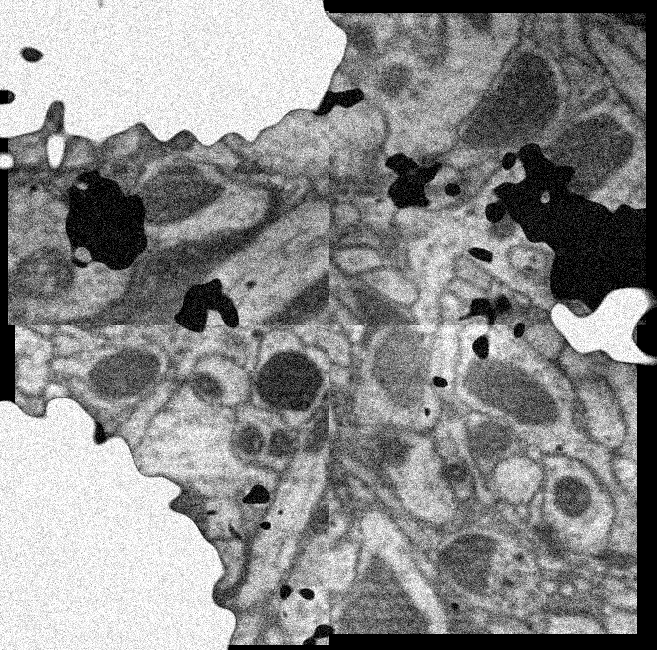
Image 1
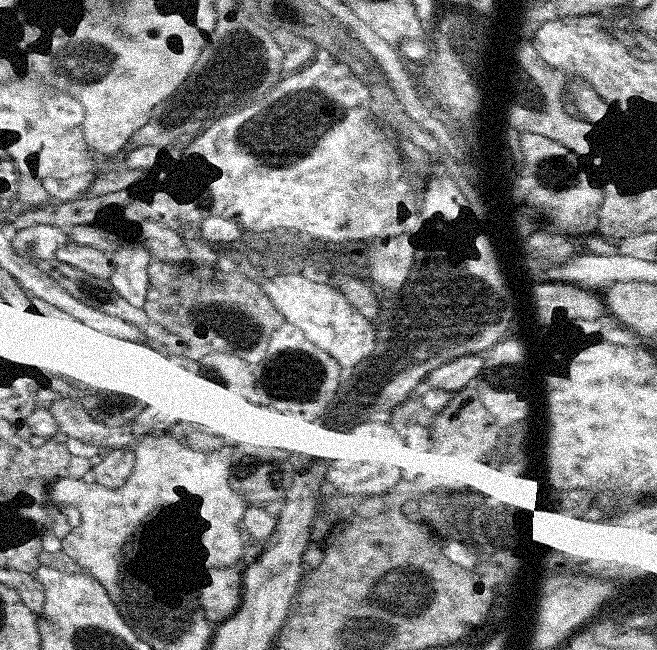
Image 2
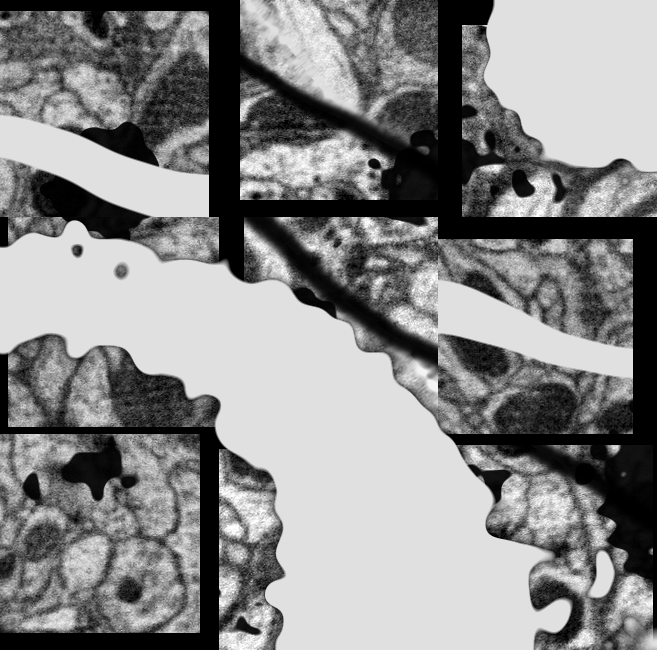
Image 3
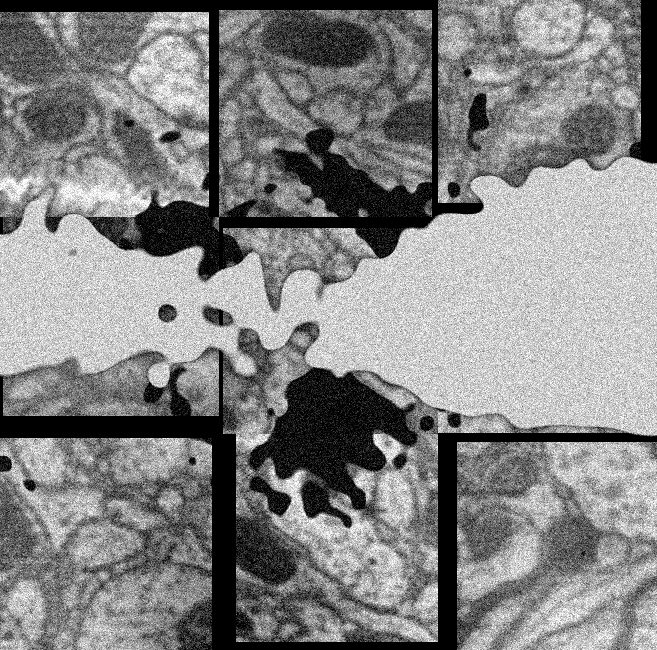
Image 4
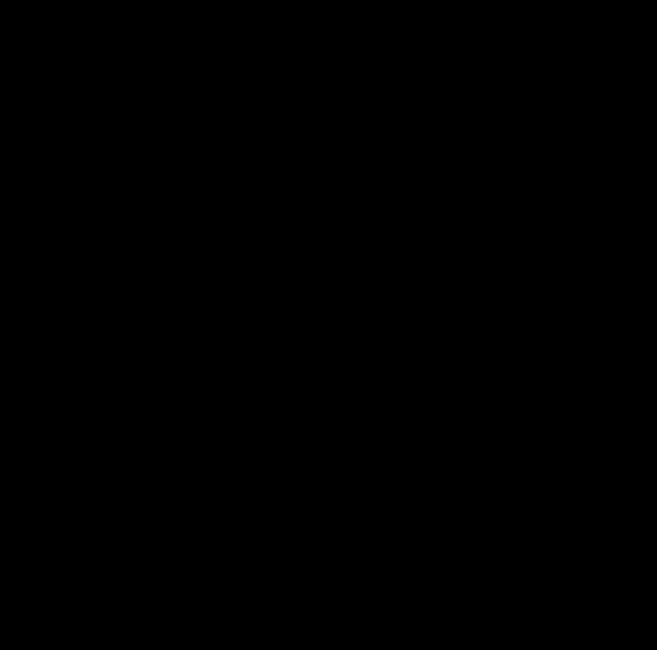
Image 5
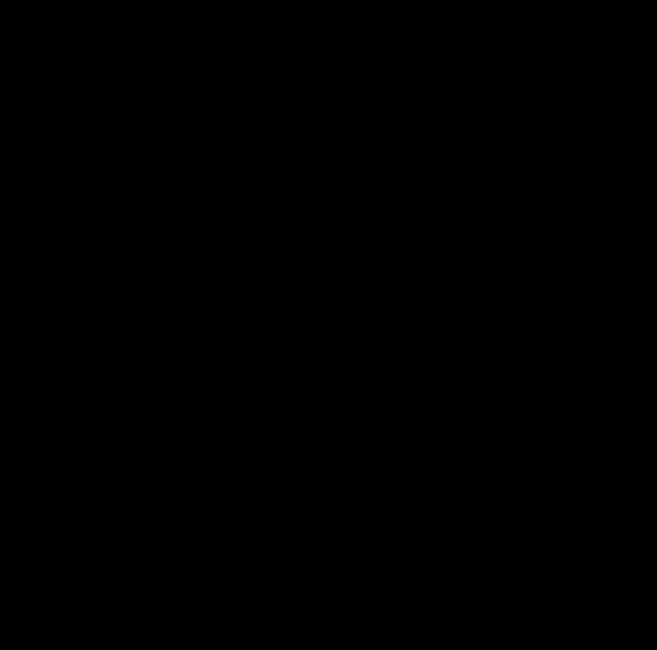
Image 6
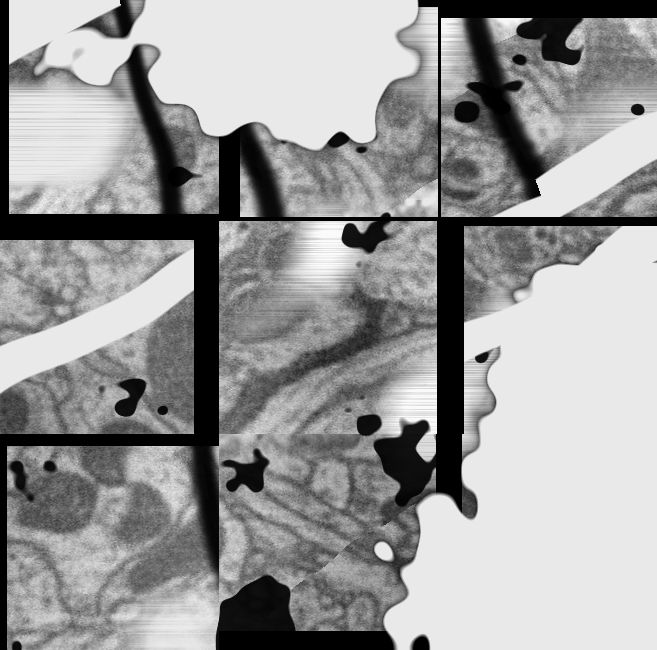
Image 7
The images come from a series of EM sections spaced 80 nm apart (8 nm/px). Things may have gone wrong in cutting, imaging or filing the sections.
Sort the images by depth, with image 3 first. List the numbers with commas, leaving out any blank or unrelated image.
3, 1, 2, 7, 4

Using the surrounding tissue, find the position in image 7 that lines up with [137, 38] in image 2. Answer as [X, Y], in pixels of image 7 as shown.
[119, 481]

